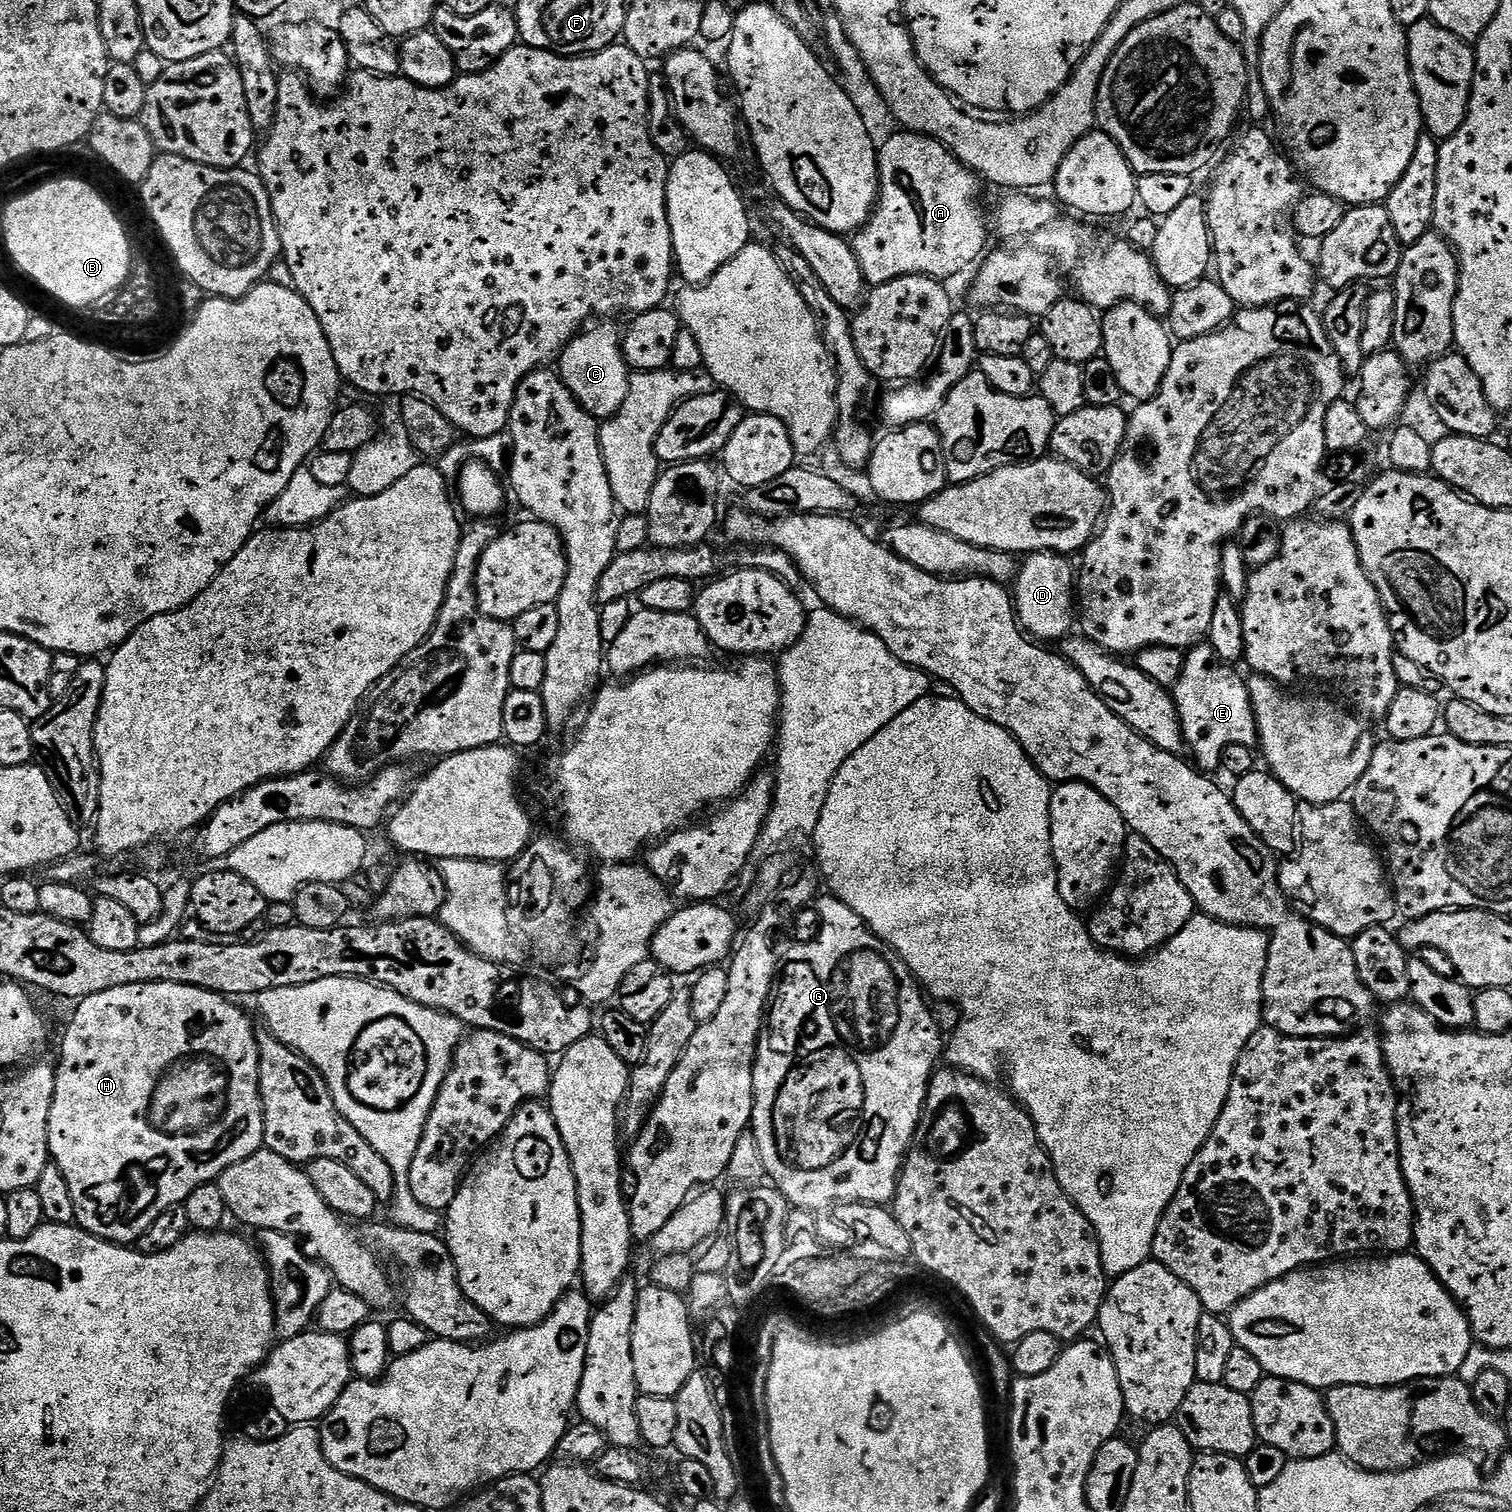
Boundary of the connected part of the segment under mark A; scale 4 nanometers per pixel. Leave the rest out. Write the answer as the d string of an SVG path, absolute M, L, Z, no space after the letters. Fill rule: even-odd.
M896 130L896 133L885 144L881 143L879 145L876 161L878 162L878 174L880 175L880 195L876 197L876 206L872 210L871 218L854 233L850 240L854 254L858 258L858 266L869 285L885 284L894 278L902 278L903 276L932 276L935 280L948 282L951 276L966 271L968 267L971 269L985 255L986 249L989 247L987 244L988 232L990 236L990 220L989 217L988 220L984 217L984 208L980 205L982 181L975 172L970 171L963 164L959 156L955 156L942 142L924 136L921 132Z

